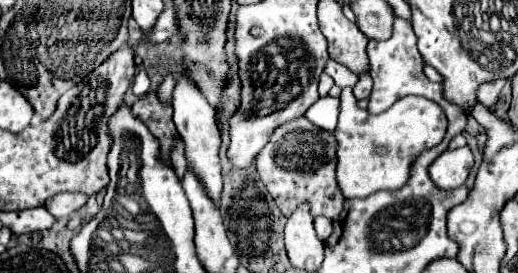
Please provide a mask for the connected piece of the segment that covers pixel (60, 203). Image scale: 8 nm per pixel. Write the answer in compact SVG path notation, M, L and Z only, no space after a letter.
M59 193L53 199L49 199L45 207L55 219L65 219L71 213L75 213L79 207L83 207L85 201L87 201L87 195L83 193Z

